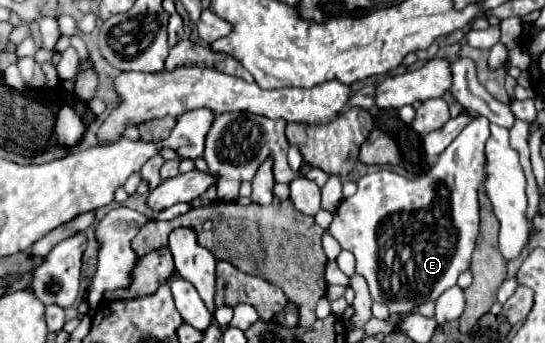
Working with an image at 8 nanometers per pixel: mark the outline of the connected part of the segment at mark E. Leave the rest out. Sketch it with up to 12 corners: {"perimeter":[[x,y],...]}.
{"perimeter":[[488,120],[366,174],[330,234],[410,314],[468,270]]}

